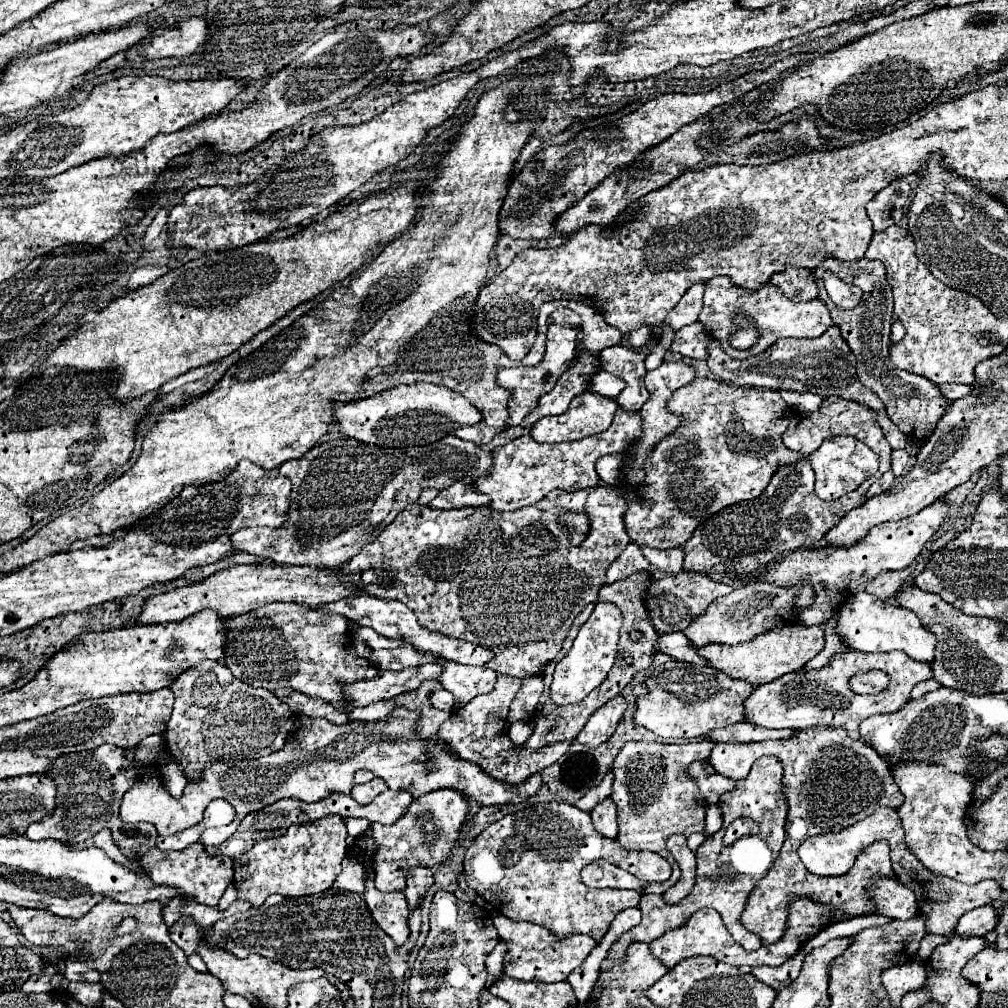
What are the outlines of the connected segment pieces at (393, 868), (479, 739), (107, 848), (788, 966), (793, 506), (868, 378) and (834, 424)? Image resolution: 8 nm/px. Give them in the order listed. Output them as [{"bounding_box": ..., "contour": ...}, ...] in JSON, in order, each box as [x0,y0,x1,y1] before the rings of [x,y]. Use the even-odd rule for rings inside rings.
[{"bounding_box":[373,790,469,892],"contour":[[[439,790],[431,792],[427,796],[421,796],[419,800],[413,800],[411,808],[391,826],[373,824],[373,836],[375,836],[375,886],[379,886],[381,892],[397,892],[405,888],[405,870],[407,866],[435,866],[443,862],[461,830],[461,824],[465,822],[465,816],[469,812],[469,804],[465,796],[459,796],[459,792],[451,790]]]},{"bounding_box":[437,674,571,784],"contour":[[[497,674],[497,684],[491,692],[483,694],[483,696],[475,696],[469,704],[455,708],[449,716],[449,720],[445,720],[445,724],[439,728],[437,736],[451,746],[451,750],[455,750],[463,760],[471,760],[481,764],[481,768],[495,776],[497,780],[509,782],[509,784],[519,784],[523,780],[527,780],[527,776],[541,772],[543,768],[555,764],[567,750],[571,742],[553,742],[543,746],[541,750],[529,750],[525,746],[517,746],[509,740],[507,734],[499,734],[501,726],[507,726],[507,714],[509,714],[509,706],[511,700],[515,698],[515,694],[519,692],[523,680],[521,678],[513,678],[513,676],[505,676],[505,674]]]},{"bounding_box":[73,830,139,868],"contour":[[[103,830],[99,832],[97,836],[93,836],[93,840],[89,842],[83,842],[83,844],[75,844],[73,848],[87,848],[87,846],[99,846],[103,852],[107,852],[107,856],[111,856],[117,864],[127,864],[129,868],[139,868],[139,862],[133,862],[133,860],[127,860],[127,856],[123,856],[117,848],[115,848],[115,842],[111,840],[111,832]]]},{"bounding_box":[751,948,807,992],"contour":[[[801,948],[801,952],[791,956],[787,962],[783,962],[783,966],[757,966],[757,968],[751,970],[751,974],[779,992],[799,976],[801,962],[803,962],[805,954],[807,954],[805,948]]]},{"bounding_box":[683,462,869,574],"contour":[[[795,462],[775,470],[769,486],[755,500],[741,502],[719,510],[707,518],[687,540],[683,570],[713,574],[717,572],[757,572],[761,566],[771,564],[783,552],[795,552],[795,548],[811,548],[823,540],[825,534],[839,524],[839,520],[853,508],[863,506],[869,490],[867,480],[855,490],[833,502],[821,500],[813,492],[815,472],[809,462]]]},{"bounding_box":[815,258,951,442],"contour":[[[865,258],[855,264],[823,260],[823,268],[815,270],[815,278],[821,288],[819,300],[823,300],[825,306],[829,308],[833,322],[841,328],[841,336],[847,340],[849,348],[857,358],[857,376],[861,384],[867,386],[873,394],[877,394],[877,398],[885,404],[887,416],[905,436],[909,436],[913,442],[923,442],[935,430],[935,424],[939,422],[939,418],[943,416],[943,412],[949,408],[951,402],[941,396],[939,388],[931,380],[893,368],[893,362],[889,358],[893,294],[891,294],[891,286],[887,282],[883,264],[879,264],[877,260],[865,260]],[[827,270],[837,274],[839,278],[851,278],[851,282],[855,282],[863,290],[863,298],[853,310],[841,312],[841,308],[835,306],[833,300],[827,296],[827,290],[823,288],[823,274]]]},{"bounding_box":[783,396,891,476],"contour":[[[829,396],[825,398],[823,406],[817,410],[817,412],[809,412],[809,414],[797,414],[789,420],[789,426],[783,434],[783,444],[789,448],[789,450],[795,450],[795,452],[803,452],[805,456],[809,452],[815,452],[821,442],[825,438],[831,438],[831,436],[853,436],[857,438],[859,442],[863,442],[865,446],[869,446],[881,460],[881,466],[877,470],[879,476],[883,476],[883,472],[887,472],[891,468],[891,446],[889,442],[885,440],[881,428],[875,424],[873,420],[873,412],[871,408],[863,406],[863,404],[855,404],[851,400],[843,400],[843,398],[835,398],[835,396]]]}]

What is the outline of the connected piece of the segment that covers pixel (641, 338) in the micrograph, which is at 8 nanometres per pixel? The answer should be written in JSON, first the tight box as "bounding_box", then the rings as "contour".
{"bounding_box":[627,328,651,346],"contour":[[[639,328],[629,334],[627,342],[629,342],[629,346],[645,346],[649,342],[649,338],[651,338],[651,328]]]}

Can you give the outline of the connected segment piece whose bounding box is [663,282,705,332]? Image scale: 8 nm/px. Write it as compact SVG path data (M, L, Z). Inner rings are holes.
M697 282L693 284L685 296L679 300L679 304L665 316L663 324L671 326L675 332L681 330L683 326L689 326L697 320L697 312L701 310L701 298L703 298L703 290L705 290L705 284Z

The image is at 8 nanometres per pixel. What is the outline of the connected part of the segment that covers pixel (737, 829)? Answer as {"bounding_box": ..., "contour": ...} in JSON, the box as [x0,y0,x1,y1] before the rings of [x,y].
{"bounding_box":[725,818,759,844],"contour":[[[740,818],[731,823],[725,834],[725,844],[731,844],[739,838],[759,833],[759,825],[751,818]]]}

